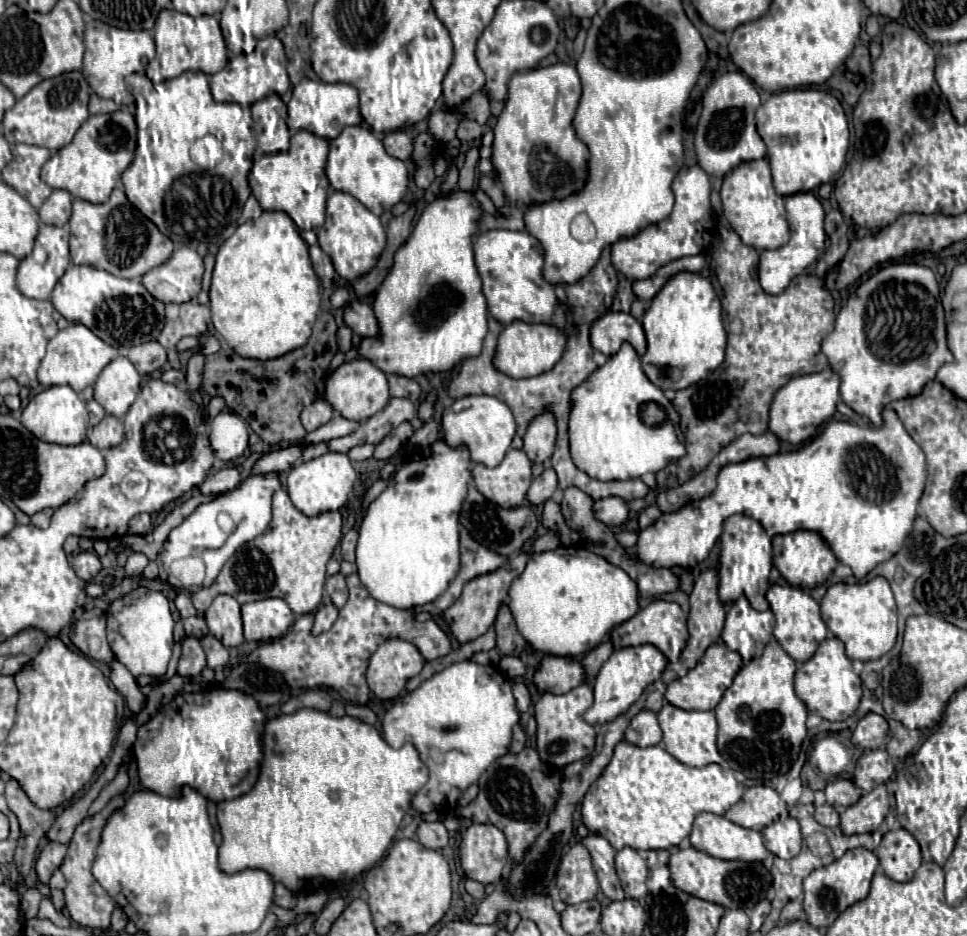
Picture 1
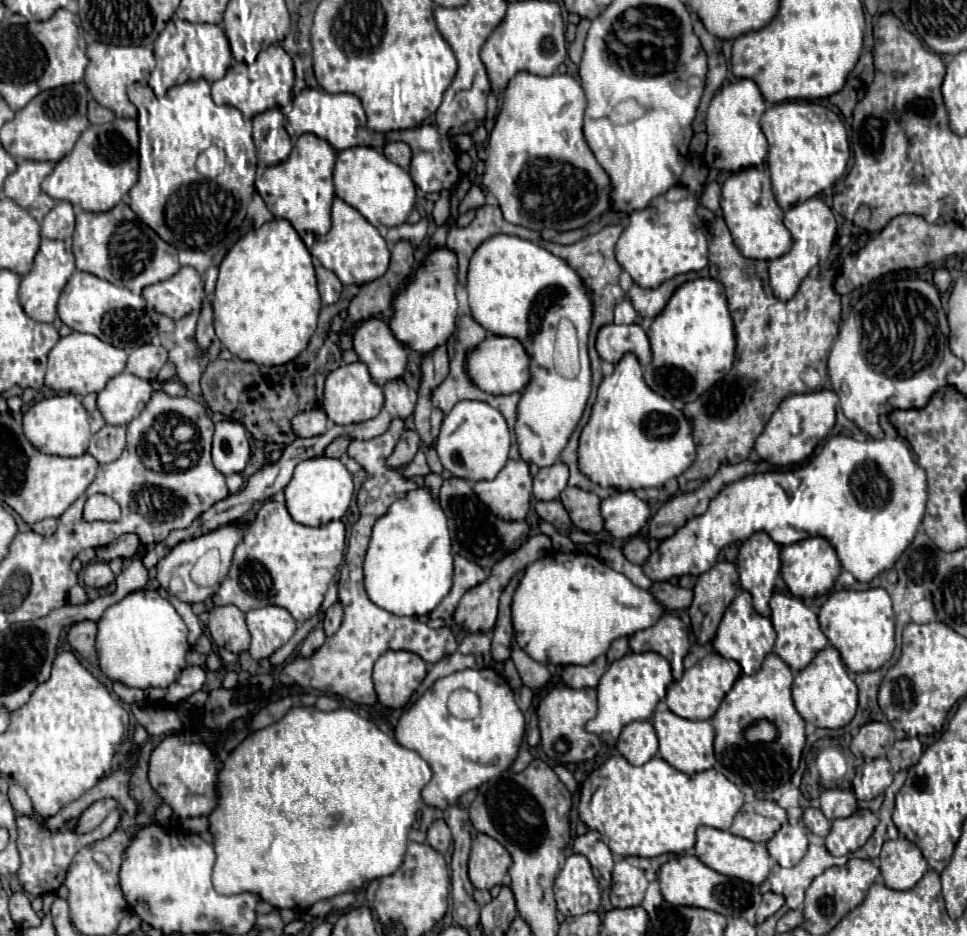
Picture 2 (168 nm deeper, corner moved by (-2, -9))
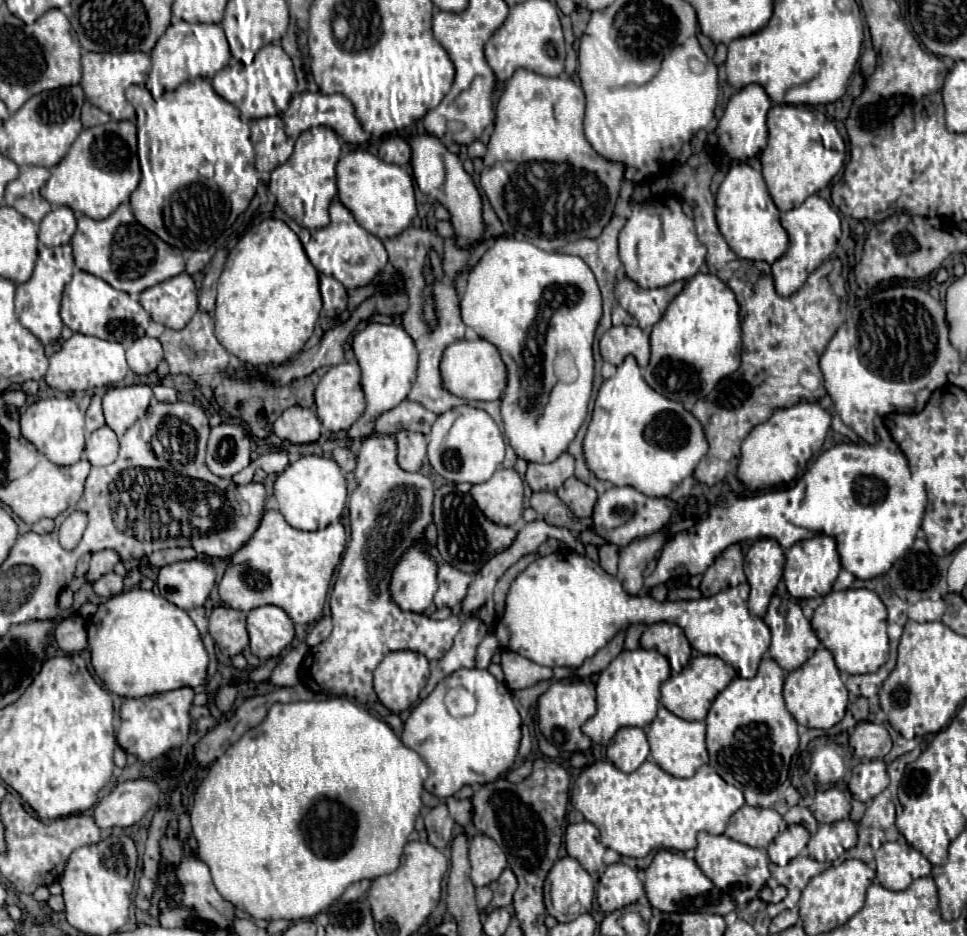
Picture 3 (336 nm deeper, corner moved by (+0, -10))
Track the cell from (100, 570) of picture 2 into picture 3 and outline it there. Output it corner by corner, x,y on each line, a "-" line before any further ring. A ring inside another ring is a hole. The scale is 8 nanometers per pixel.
109,572
105,576
101,576
101,580
97,580
93,584
93,590
97,596
103,596
103,598
111,598
111,596
117,596
123,592
123,578
117,576
115,572

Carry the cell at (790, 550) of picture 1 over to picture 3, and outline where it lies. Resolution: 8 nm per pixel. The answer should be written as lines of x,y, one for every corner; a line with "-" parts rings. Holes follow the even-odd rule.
817,534
809,540
801,540
801,542
793,544
785,552
785,556
787,556
787,566
783,572
783,580
785,580
785,586
793,598
799,598
799,600
819,598
819,596
825,596
833,590
833,584
835,584
837,574
841,570
835,538
825,536
825,534

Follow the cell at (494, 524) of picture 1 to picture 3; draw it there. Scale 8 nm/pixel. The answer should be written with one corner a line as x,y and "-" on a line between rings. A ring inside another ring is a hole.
445,484
435,490
435,504
433,504
433,518
437,526
437,548
447,564
465,572
477,574
489,556
503,552
515,540
517,532
507,526
499,526
489,522
483,512
473,504
469,494
461,494
455,490
455,484

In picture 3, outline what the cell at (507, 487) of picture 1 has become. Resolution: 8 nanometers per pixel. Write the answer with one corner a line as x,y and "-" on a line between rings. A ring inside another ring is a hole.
499,468
487,482
475,484
471,496
477,508
495,524
515,528
523,512
523,480
515,470

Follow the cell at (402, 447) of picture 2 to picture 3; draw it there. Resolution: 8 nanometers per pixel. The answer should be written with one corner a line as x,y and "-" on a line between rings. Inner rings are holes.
401,430
395,436
399,446
399,456
397,456
399,466
407,472
419,472
425,462
427,438
419,432
407,432
407,430

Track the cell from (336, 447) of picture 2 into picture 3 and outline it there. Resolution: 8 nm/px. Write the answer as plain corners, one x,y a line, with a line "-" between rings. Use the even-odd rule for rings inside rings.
369,324
365,330
355,334
351,346
361,366
361,388
363,388
367,406
363,416
347,430
347,436
351,440
361,440
373,432
375,420
383,412
399,406
407,398
417,374
417,348
413,338
401,326
395,326
395,324
391,326

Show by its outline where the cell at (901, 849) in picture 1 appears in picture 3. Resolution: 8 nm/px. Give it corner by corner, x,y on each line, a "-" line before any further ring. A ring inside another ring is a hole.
901,836
895,842
885,842
875,852
877,880
889,890
905,890
913,880
929,876
929,860
911,848

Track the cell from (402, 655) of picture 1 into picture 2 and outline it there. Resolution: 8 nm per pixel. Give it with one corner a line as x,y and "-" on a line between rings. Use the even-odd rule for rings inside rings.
409,651
383,653
373,669
377,699
387,709
403,709
427,673
425,661

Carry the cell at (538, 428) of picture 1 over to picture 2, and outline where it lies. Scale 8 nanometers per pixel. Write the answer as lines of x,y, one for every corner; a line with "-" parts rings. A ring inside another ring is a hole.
493,235
477,247
469,265
467,291
473,319
483,323
483,327
495,335
519,339
531,355
533,379
519,401
517,421
523,425
515,425
517,445
525,463
537,467
553,465
581,419
591,391
591,369
587,357
591,299
587,299
583,283
579,283
579,277
563,259
515,235
-
561,317
575,325
579,339
581,371
573,379
561,377
553,367
553,345

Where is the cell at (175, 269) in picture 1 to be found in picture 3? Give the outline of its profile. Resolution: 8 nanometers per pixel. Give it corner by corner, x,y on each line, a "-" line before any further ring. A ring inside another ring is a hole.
183,272
143,290
139,302
155,322
181,330
197,312
197,288
193,278

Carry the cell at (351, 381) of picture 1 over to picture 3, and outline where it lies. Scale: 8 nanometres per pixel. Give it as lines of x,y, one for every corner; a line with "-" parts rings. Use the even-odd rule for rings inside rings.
343,362
337,366
331,366
323,378
319,380
315,388
315,406
317,406
317,416
321,424
331,430
331,432
345,432
349,430
365,412
365,394
361,390
361,370
357,362

